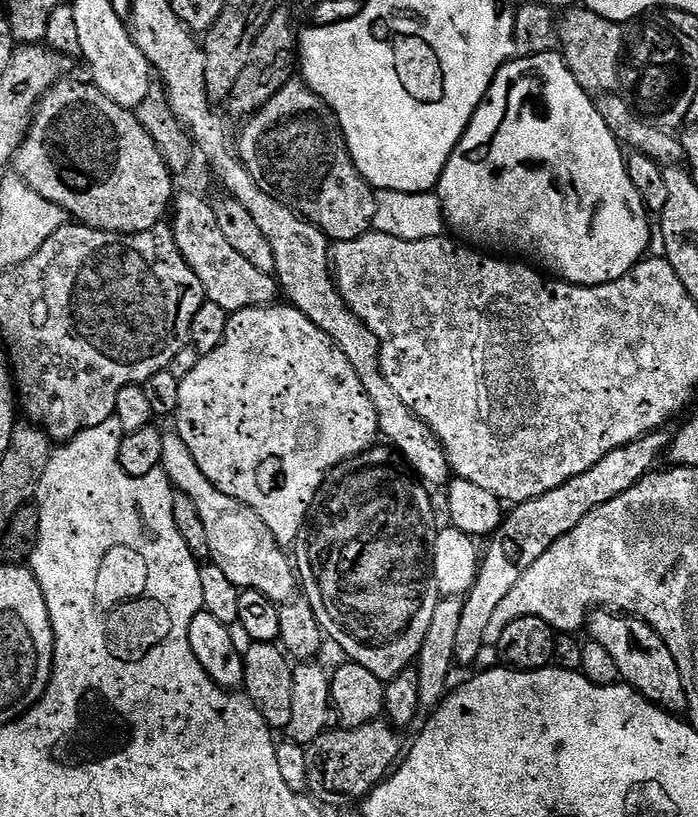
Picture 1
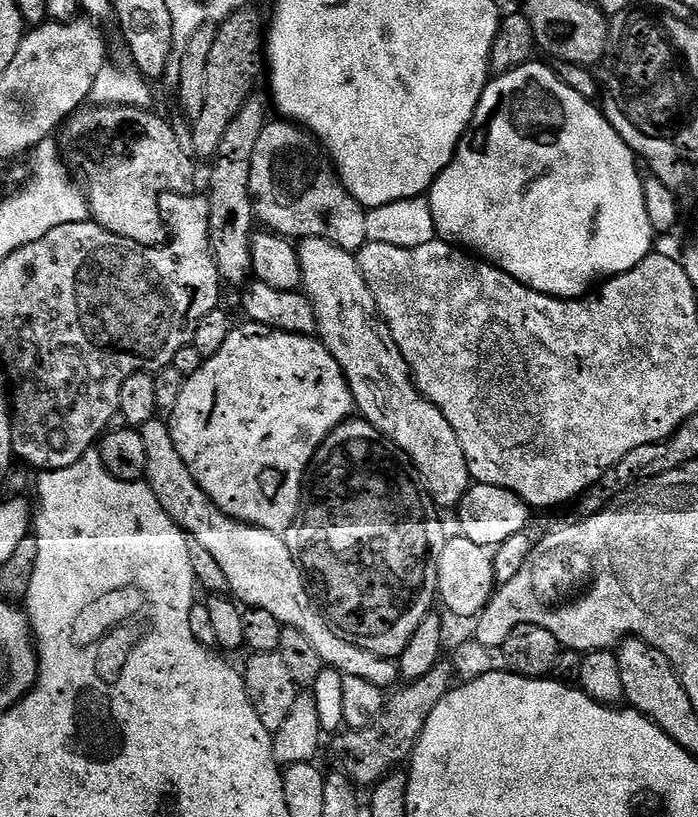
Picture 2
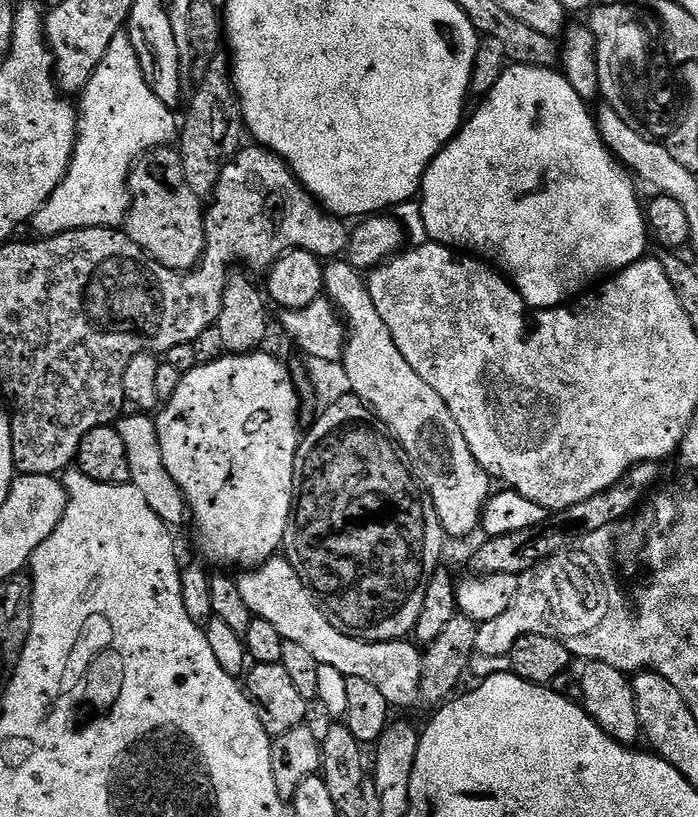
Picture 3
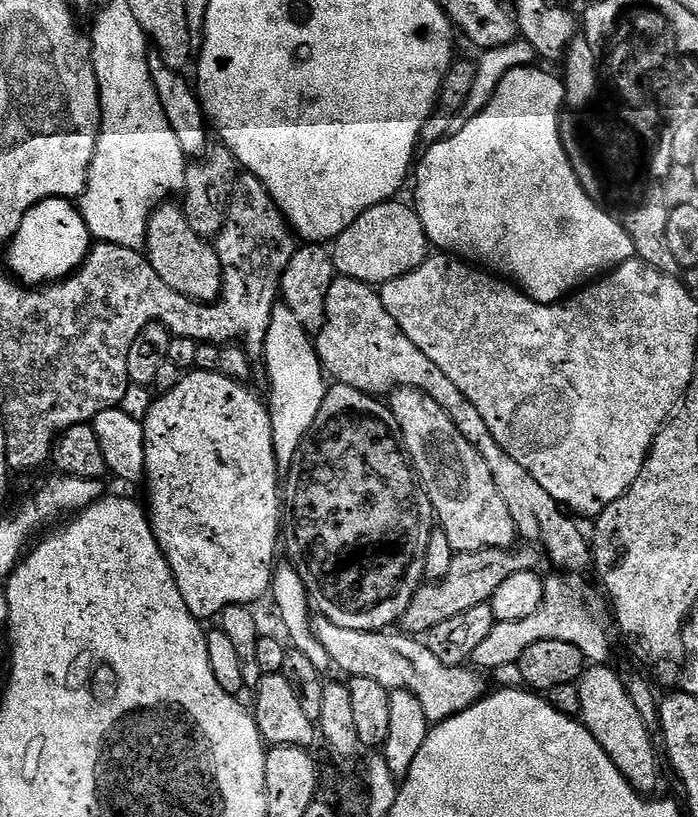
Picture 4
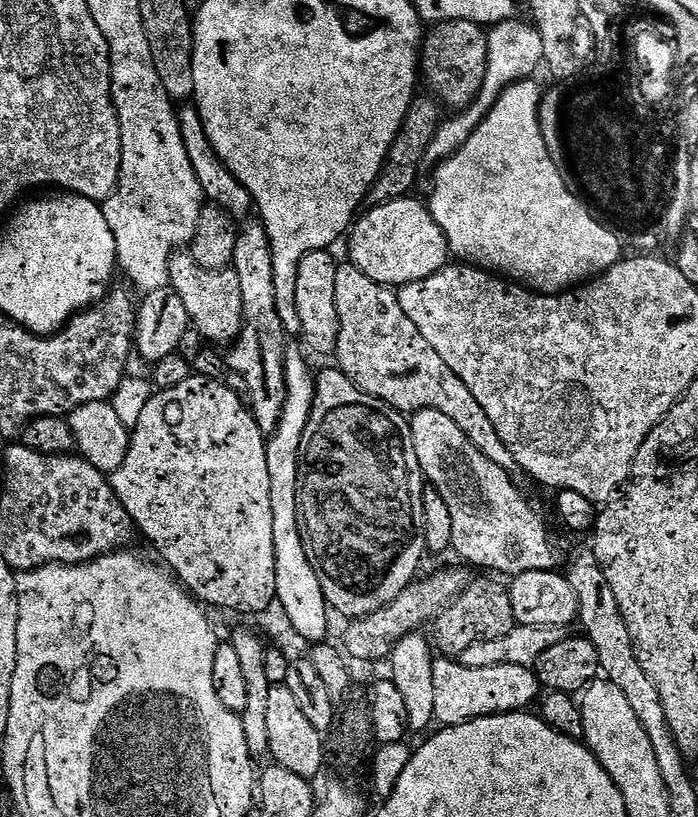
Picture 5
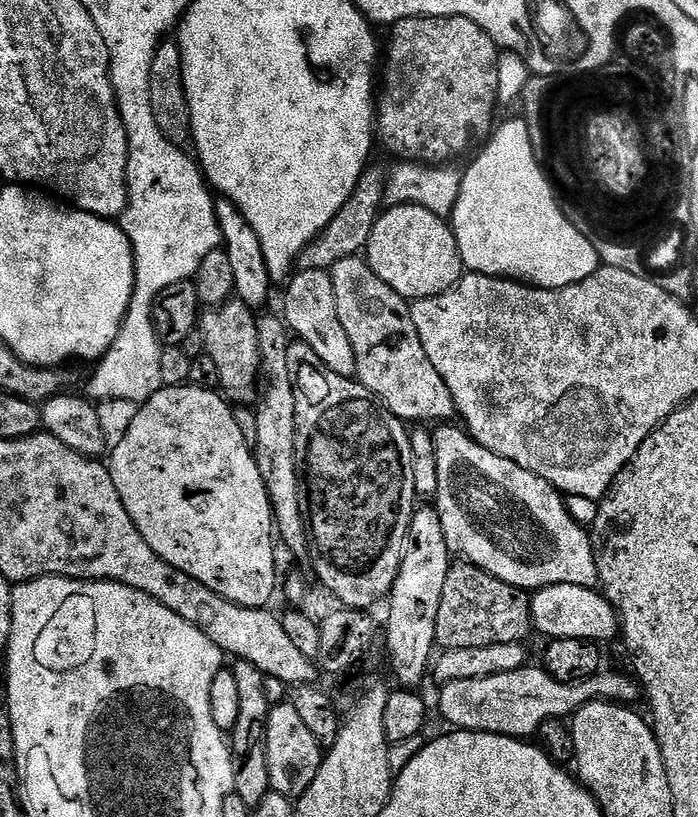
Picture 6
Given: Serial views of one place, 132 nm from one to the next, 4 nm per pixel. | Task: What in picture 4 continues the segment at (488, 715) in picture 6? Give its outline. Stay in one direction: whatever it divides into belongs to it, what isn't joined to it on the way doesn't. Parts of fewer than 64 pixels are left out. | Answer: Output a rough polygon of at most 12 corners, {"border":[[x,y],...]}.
{"border":[[314,627],[333,665],[422,702],[433,725],[489,691],[423,639]]}

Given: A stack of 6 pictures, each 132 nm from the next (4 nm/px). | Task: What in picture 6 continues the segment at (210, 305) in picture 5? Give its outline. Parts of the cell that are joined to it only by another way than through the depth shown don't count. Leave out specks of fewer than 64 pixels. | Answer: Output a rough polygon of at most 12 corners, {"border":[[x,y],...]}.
{"border":[[235,298],[198,321],[233,405],[258,400],[258,316]]}

